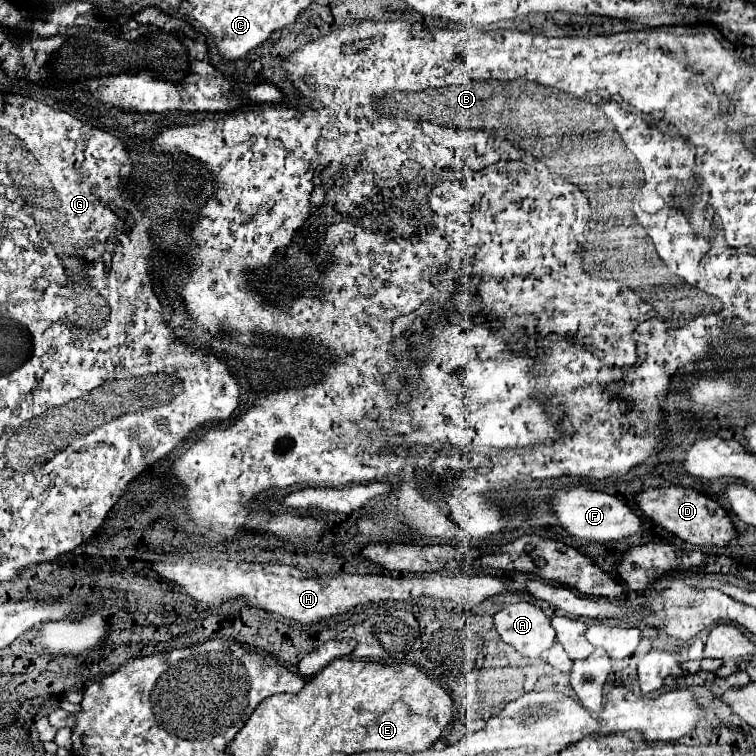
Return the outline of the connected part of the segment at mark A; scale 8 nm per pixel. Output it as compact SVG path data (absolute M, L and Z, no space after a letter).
M525 601L505 605L493 619L501 639L515 647L523 657L543 657L543 653L555 643L551 619L537 605Z

